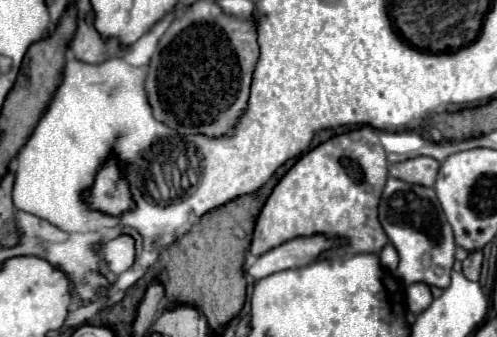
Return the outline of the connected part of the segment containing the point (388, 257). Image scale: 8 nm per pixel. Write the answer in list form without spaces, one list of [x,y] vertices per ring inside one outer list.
[[[387,243],[387,245],[381,249],[381,253],[379,253],[379,261],[381,261],[383,269],[387,269],[389,273],[397,269],[399,257],[397,257],[397,251],[395,251],[395,247],[393,247],[391,243]]]

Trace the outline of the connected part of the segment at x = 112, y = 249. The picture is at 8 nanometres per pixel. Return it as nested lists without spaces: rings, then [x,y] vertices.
[[[119,235],[117,239],[103,245],[103,253],[105,253],[105,269],[113,275],[121,275],[133,265],[135,259],[133,239],[127,235]]]

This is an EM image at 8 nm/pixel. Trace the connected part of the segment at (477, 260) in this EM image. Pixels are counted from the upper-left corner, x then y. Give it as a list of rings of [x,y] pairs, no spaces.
[[[471,251],[467,255],[467,259],[463,261],[463,275],[469,279],[469,281],[479,281],[479,275],[481,275],[481,251]]]

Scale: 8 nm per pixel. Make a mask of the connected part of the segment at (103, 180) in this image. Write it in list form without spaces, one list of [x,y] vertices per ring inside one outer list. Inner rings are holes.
[[[109,159],[101,173],[97,173],[97,179],[85,193],[85,199],[89,201],[89,205],[93,205],[93,209],[101,209],[109,215],[119,215],[133,207],[129,185],[123,179],[123,169],[115,159]]]

